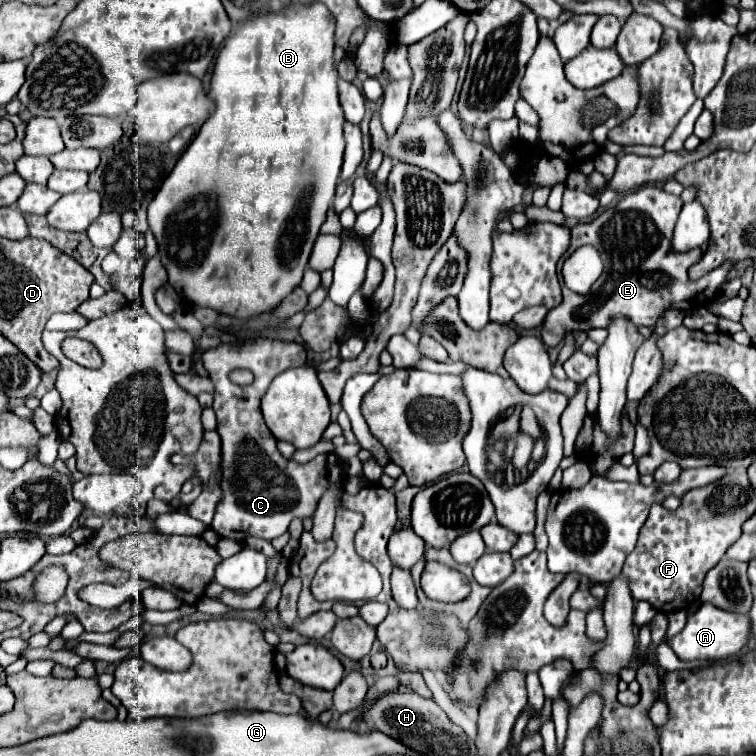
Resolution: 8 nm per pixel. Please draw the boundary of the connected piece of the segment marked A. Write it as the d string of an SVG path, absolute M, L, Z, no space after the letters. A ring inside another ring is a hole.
M703 604L695 614L689 616L687 626L669 640L669 646L683 662L705 660L705 658L729 658L739 652L749 638L749 616L737 616L725 610L719 610L711 604Z

